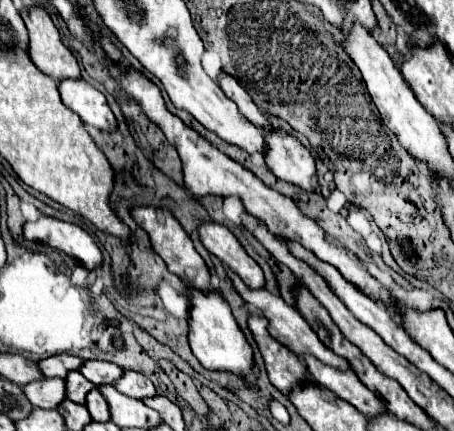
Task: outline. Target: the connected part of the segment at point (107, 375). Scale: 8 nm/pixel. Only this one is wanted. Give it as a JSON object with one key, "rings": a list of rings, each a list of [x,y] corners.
{"rings":[[[86,360],[78,372],[98,386],[98,384],[112,384],[118,378],[118,374],[122,374],[122,368],[102,360]]]}

